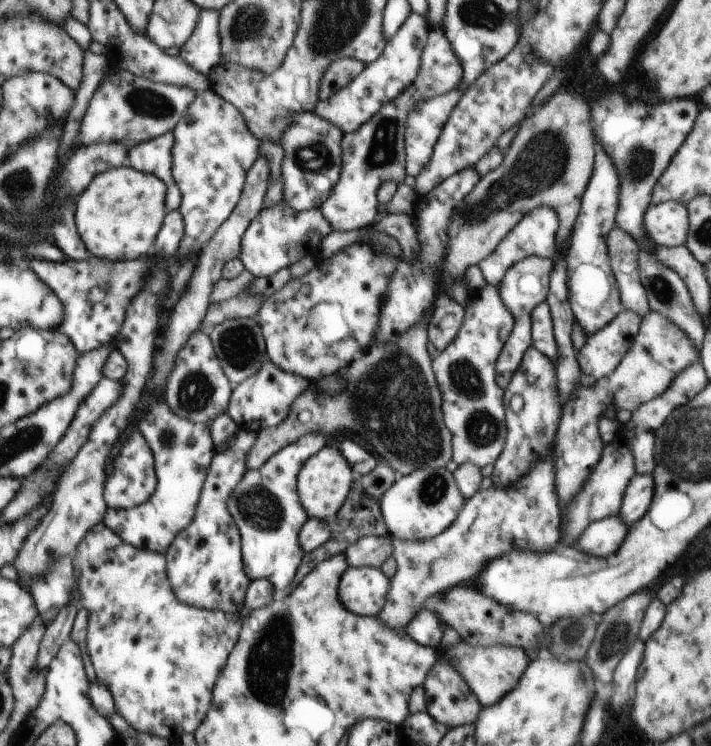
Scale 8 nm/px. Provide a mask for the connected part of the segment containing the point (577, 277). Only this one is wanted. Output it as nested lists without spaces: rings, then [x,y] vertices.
[[[598,148],[594,172],[582,194],[580,214],[576,218],[564,254],[568,264],[568,300],[574,318],[586,336],[596,334],[598,330],[608,326],[624,309],[606,246],[606,238],[616,224],[618,194],[620,182],[616,178],[614,166],[610,164],[610,158]]]

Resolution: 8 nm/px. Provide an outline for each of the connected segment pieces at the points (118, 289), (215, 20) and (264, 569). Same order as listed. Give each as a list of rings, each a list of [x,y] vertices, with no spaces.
[[[176,208],[166,214],[164,224],[155,240],[155,250],[148,258],[114,262],[114,260],[98,259],[98,256],[90,253],[90,256],[84,260],[67,258],[64,262],[54,262],[39,257],[30,262],[29,269],[33,269],[62,302],[64,320],[58,330],[68,336],[78,353],[90,352],[114,340],[126,320],[127,306],[144,286],[144,278],[150,266],[156,262],[156,258],[165,260],[168,256],[174,255],[182,238],[184,238],[184,220],[182,212],[178,212]]]
[[[201,9],[192,36],[180,48],[184,62],[203,75],[222,62],[219,20],[220,11]]]
[[[310,432],[310,434],[302,436],[300,440],[289,444],[286,448],[282,448],[280,452],[273,454],[260,468],[248,469],[244,476],[242,476],[242,480],[238,482],[236,488],[232,490],[231,498],[228,498],[228,510],[241,534],[242,562],[244,562],[246,576],[251,581],[258,579],[270,580],[277,595],[286,593],[286,588],[292,584],[292,580],[294,580],[305,554],[305,552],[302,552],[298,540],[299,532],[304,523],[309,519],[309,516],[304,512],[304,508],[302,508],[298,498],[298,473],[306,460],[314,456],[316,452],[320,452],[328,443],[327,437],[323,434],[316,434],[316,432]]]

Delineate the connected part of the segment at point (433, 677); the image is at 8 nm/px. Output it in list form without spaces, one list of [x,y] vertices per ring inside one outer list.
[[[438,657],[436,664],[428,672],[423,687],[427,713],[434,720],[449,726],[450,729],[458,725],[476,722],[482,706],[478,702],[478,698],[474,696],[474,692],[470,690],[470,686],[466,684],[466,680],[463,680],[462,676],[454,670],[452,664],[448,664]]]

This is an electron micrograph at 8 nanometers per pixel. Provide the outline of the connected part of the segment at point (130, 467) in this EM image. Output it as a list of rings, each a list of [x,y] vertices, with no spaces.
[[[135,427],[130,432],[130,436],[124,440],[122,448],[118,450],[118,454],[112,462],[112,472],[110,472],[104,487],[104,500],[110,508],[129,509],[144,504],[152,496],[156,485],[157,476],[153,452],[139,428]]]

